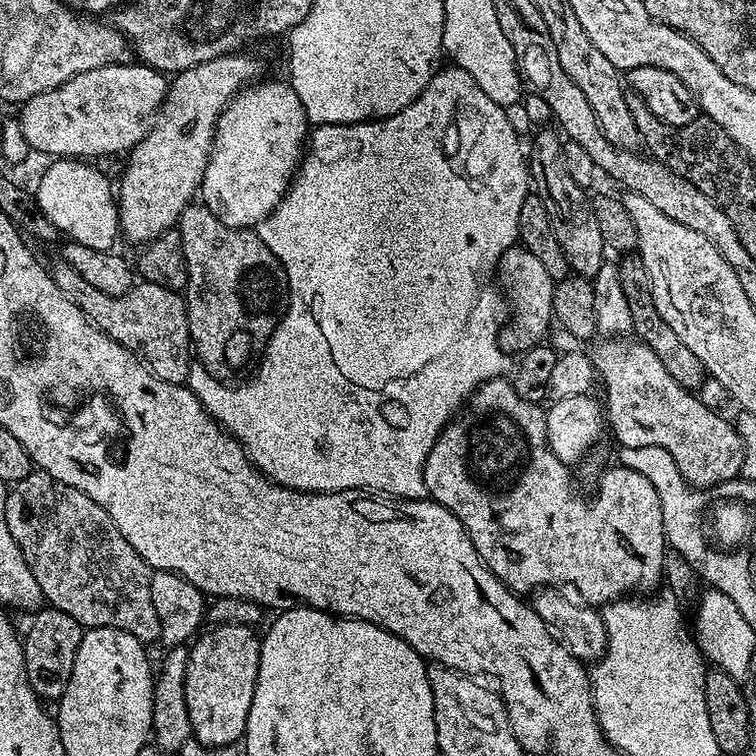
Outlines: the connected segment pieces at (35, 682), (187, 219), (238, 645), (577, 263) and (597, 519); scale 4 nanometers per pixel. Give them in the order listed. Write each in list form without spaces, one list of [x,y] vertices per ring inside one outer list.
[[[51,606],[41,607],[33,616],[36,617],[33,618],[28,633],[23,633],[22,636],[26,678],[41,701],[49,702],[48,700],[52,700],[51,702],[56,702],[66,690],[66,682],[70,682],[70,670],[74,670],[74,658],[78,658],[78,646],[82,642],[85,629],[73,616]]]
[[[200,202],[189,204],[180,216],[178,229],[180,248],[184,252],[185,265],[188,267],[186,303],[192,352],[210,375],[224,382],[229,379],[228,364],[232,368],[238,367],[240,352],[263,353],[265,344],[276,329],[278,313],[282,308],[282,297],[286,292],[282,283],[280,261],[264,245],[255,231],[231,228],[218,222],[218,218],[214,218],[214,214],[210,214],[210,210]]]
[[[222,624],[208,631],[212,632],[206,633],[205,631],[197,635],[194,643],[188,648],[188,665],[184,683],[186,710],[190,714],[192,735],[199,744],[205,744],[207,748],[231,748],[243,741],[246,722],[250,714],[250,702],[254,702],[261,637],[255,636],[252,628],[237,624]]]
[[[548,130],[537,131],[540,133],[536,136],[536,145],[530,148],[530,176],[534,181],[535,191],[544,201],[546,214],[553,226],[554,238],[558,238],[558,246],[562,246],[562,254],[566,254],[569,269],[577,276],[591,278],[606,263],[606,245],[602,230],[598,230],[598,218],[594,218],[589,193],[580,188],[566,170],[561,137],[555,131],[544,131]]]
[[[497,378],[487,380],[484,385],[472,393],[467,401],[462,414],[457,415],[451,424],[447,424],[440,431],[440,437],[434,442],[430,454],[424,463],[424,481],[428,496],[437,500],[466,530],[470,542],[474,542],[474,550],[482,558],[482,562],[506,587],[512,589],[517,594],[524,592],[535,593],[537,590],[544,590],[547,584],[569,584],[575,595],[583,603],[589,606],[603,606],[610,604],[614,600],[627,597],[629,594],[648,594],[661,583],[664,575],[664,557],[666,555],[666,541],[664,539],[664,523],[662,522],[662,506],[658,498],[658,490],[650,486],[638,470],[630,470],[623,466],[615,466],[600,480],[600,489],[589,498],[588,501],[579,500],[576,492],[572,489],[572,484],[568,481],[569,467],[564,465],[560,459],[555,456],[548,445],[548,435],[546,434],[546,422],[544,421],[544,412],[541,411],[533,401],[523,400],[514,390],[511,379]]]

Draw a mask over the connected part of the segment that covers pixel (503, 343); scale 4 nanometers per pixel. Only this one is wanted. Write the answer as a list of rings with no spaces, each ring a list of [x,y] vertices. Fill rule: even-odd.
[[[513,246],[508,248],[500,257],[496,265],[496,270],[504,276],[505,280],[510,282],[506,288],[505,299],[507,300],[507,309],[510,308],[510,320],[508,324],[499,329],[497,336],[499,338],[499,346],[506,354],[523,353],[528,348],[533,347],[544,337],[550,326],[553,327],[553,290],[555,288],[555,280],[550,278],[543,263],[534,256],[534,254],[526,251],[523,246]]]

